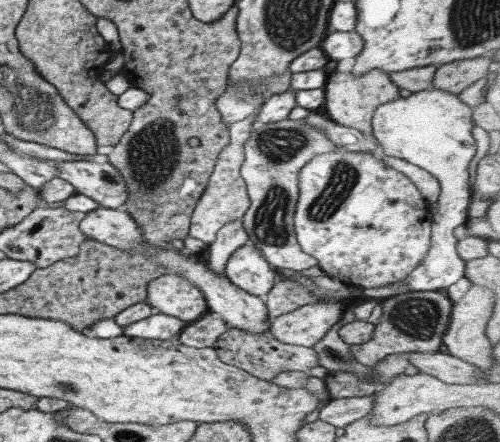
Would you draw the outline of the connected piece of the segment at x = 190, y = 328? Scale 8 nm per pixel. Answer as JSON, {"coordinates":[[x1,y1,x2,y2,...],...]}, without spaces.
{"coordinates":[[207,310,197,320,186,323,179,332,180,341,195,348,211,347,228,328,221,317]]}

